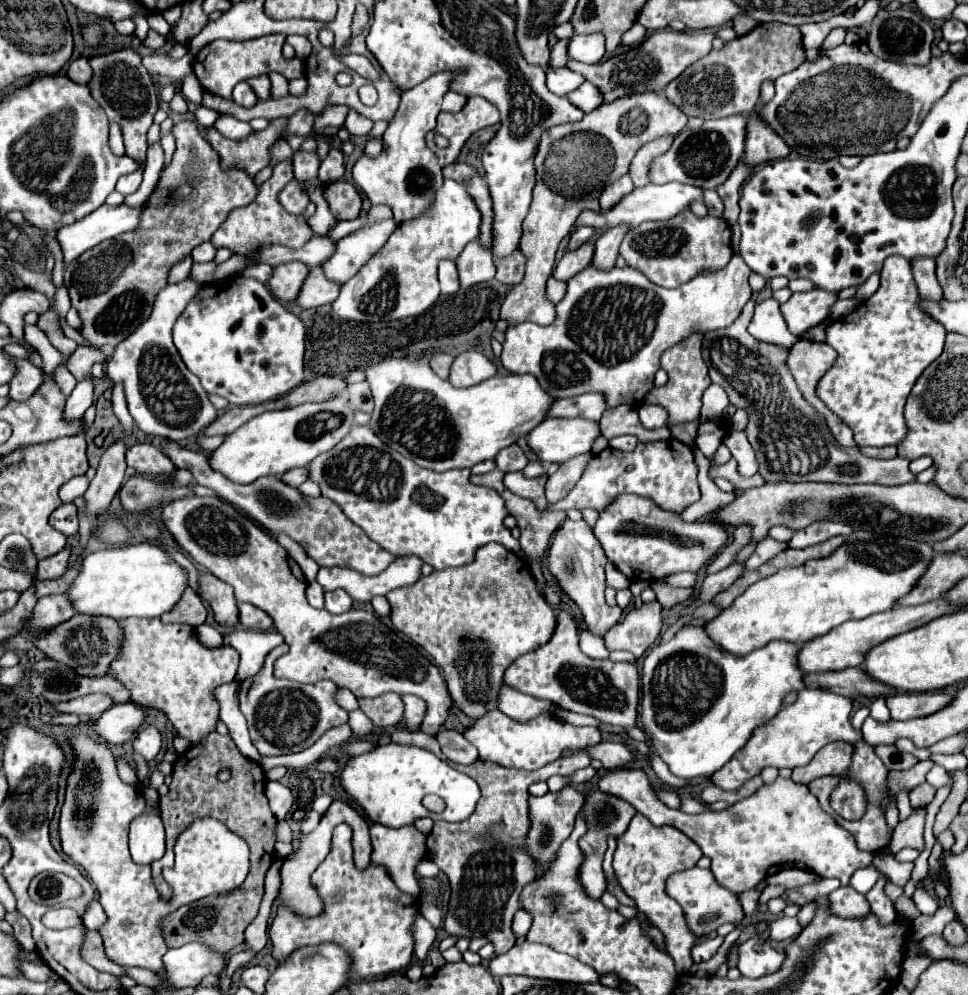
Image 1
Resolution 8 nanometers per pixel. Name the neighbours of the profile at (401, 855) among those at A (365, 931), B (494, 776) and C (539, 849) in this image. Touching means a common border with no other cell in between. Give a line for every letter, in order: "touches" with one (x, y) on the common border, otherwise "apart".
A: touches (393, 881)
B: touches (424, 847)
C: apart

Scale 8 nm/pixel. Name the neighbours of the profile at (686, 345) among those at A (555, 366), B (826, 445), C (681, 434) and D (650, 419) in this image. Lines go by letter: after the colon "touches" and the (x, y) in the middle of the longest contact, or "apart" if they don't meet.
A: touches (676, 343)
B: touches (703, 359)
C: touches (683, 423)
D: touches (663, 409)

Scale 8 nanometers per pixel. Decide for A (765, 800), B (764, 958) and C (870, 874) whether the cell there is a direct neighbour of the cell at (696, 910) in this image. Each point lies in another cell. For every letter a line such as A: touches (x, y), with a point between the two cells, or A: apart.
A: touches (722, 885)
B: apart
C: apart

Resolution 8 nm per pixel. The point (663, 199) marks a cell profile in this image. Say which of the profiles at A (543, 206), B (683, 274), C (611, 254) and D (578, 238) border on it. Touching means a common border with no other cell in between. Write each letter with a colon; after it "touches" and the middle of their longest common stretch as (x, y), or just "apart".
A: touches (582, 211)
B: touches (658, 220)
C: touches (617, 226)
D: touches (585, 225)

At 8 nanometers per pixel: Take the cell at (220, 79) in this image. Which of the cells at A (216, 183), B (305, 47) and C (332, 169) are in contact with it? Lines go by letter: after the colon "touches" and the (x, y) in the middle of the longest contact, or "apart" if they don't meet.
A: apart
B: touches (297, 56)
C: apart

